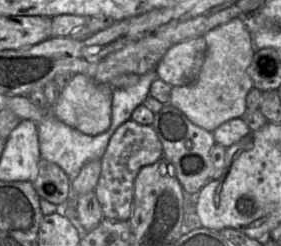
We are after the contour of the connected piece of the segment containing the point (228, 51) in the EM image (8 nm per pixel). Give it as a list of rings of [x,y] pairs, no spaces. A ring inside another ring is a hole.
[[[235,18],[226,24],[210,30],[204,35],[207,44],[206,57],[196,80],[185,86],[173,86],[168,104],[181,110],[194,124],[213,132],[222,123],[236,117],[242,117],[246,112],[246,96],[254,87],[248,73],[256,48],[252,34],[245,18]]]

